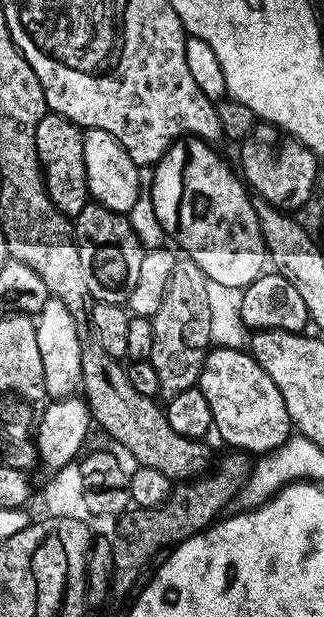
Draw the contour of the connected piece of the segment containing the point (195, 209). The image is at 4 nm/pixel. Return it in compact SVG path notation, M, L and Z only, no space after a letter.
M199 138L175 140L160 159L158 168L164 172L157 174L150 195L157 206L180 204L176 208L179 251L197 264L213 285L243 290L265 271L264 239L245 181L234 168L232 173L231 166L212 148L209 141Z

